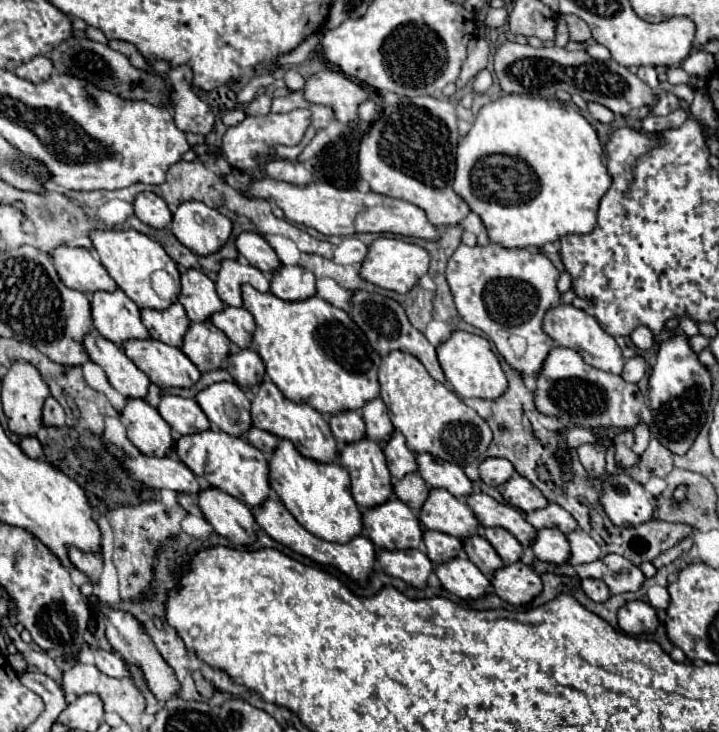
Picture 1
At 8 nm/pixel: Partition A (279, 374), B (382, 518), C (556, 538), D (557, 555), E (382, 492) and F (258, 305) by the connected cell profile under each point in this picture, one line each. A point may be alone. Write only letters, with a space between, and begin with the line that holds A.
A F
B
C D
E

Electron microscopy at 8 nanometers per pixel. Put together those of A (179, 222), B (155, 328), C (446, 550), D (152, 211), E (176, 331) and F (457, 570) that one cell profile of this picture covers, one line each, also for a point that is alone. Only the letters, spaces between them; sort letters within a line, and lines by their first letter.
A
B E
C
D
F

